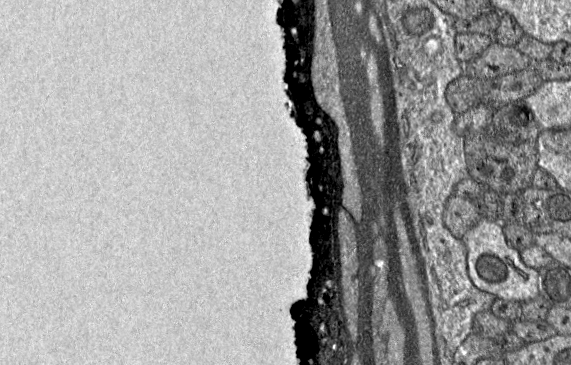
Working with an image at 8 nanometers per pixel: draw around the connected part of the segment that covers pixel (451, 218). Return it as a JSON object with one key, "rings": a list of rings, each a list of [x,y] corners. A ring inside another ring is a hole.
{"rings":[[[451,195],[443,212],[443,221],[452,235],[462,240],[464,234],[481,218],[474,201]]]}

